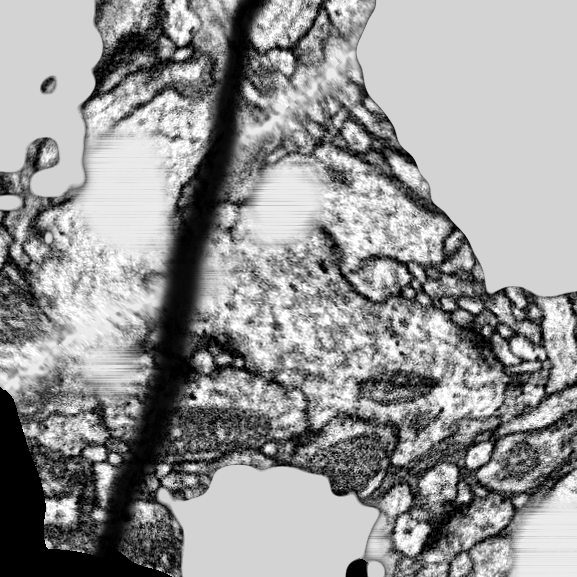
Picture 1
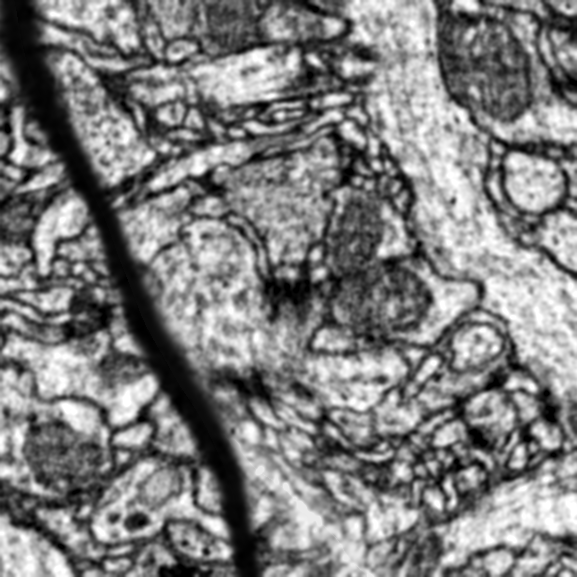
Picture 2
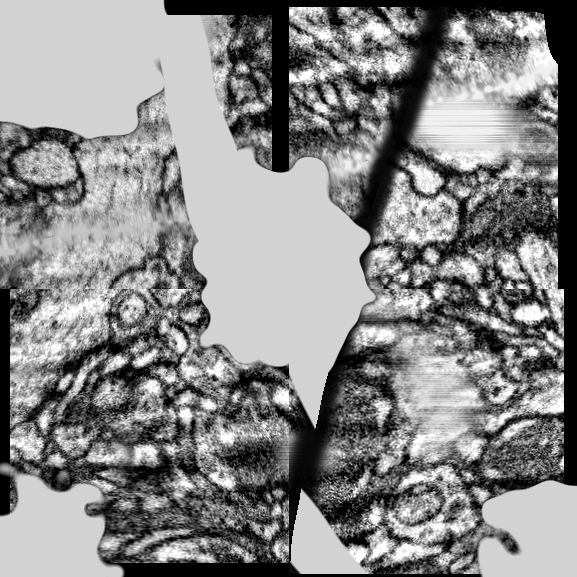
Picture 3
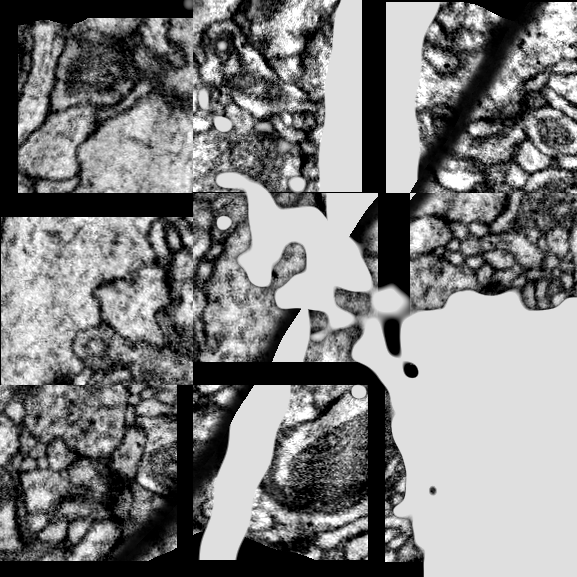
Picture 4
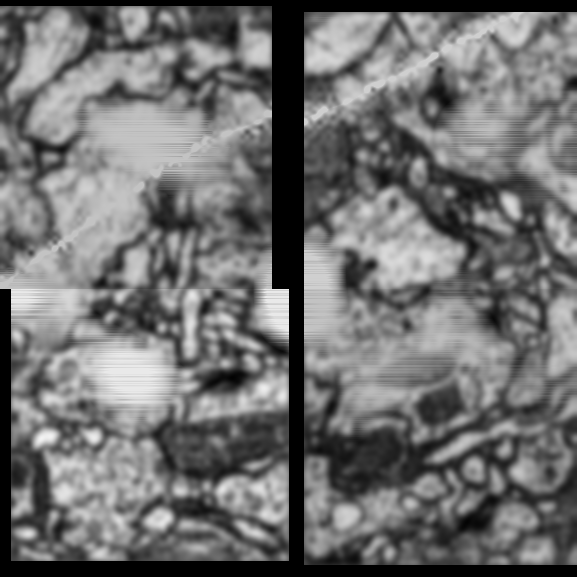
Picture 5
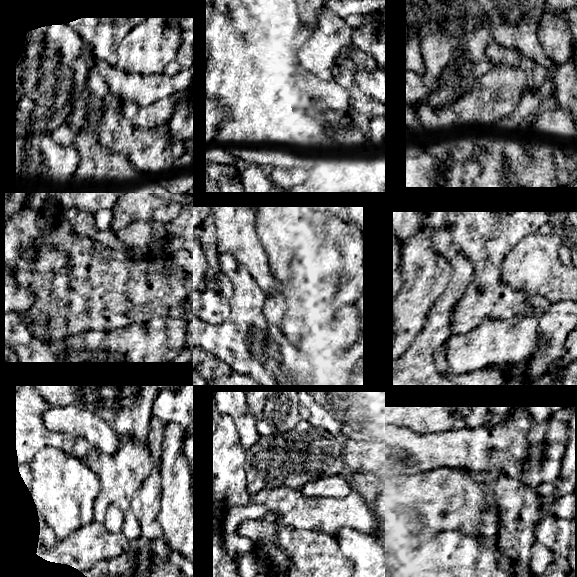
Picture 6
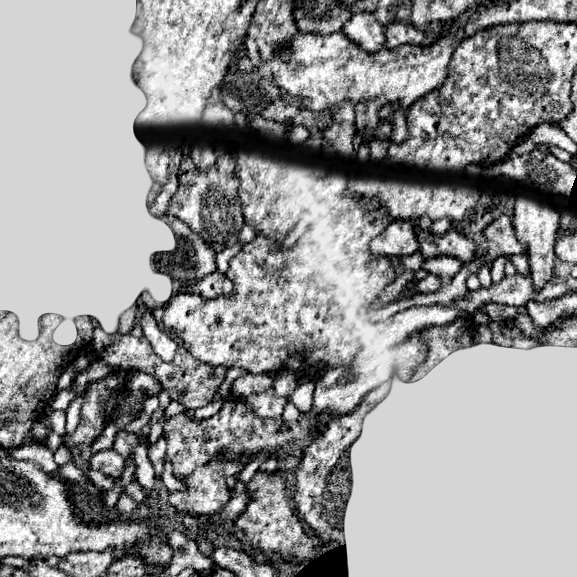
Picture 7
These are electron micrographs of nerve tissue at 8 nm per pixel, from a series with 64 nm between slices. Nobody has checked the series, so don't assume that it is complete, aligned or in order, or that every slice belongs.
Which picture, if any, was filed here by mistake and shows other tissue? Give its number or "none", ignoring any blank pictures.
6

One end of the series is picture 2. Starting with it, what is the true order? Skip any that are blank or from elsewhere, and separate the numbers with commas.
2, 7, 3, 4, 1, 5

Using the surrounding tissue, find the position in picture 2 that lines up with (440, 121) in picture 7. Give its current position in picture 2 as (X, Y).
(107, 133)

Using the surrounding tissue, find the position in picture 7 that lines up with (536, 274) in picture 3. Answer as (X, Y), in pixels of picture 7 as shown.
(529, 248)

